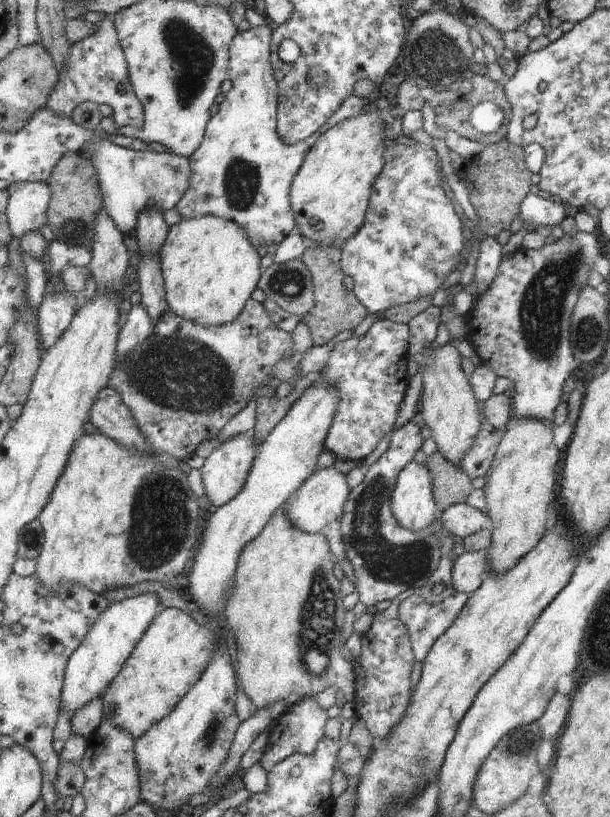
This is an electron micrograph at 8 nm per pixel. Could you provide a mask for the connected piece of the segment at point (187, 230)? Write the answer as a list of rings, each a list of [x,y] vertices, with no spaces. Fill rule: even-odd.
[[[210,215],[184,219],[170,227],[158,258],[170,311],[203,327],[227,325],[238,318],[261,277],[261,257],[244,229],[236,222]]]

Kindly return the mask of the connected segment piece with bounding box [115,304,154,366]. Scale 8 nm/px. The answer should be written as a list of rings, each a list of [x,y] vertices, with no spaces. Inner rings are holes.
[[[139,304],[130,309],[126,316],[126,324],[122,325],[117,336],[115,366],[124,357],[127,357],[137,346],[146,342],[146,339],[153,333],[153,324],[144,310]]]

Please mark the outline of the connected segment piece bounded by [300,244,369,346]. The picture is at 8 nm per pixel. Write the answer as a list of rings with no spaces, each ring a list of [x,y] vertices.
[[[312,244],[301,256],[313,278],[316,306],[314,310],[301,319],[308,324],[314,346],[330,342],[343,330],[354,330],[369,314],[368,309],[356,298],[353,290],[349,290],[342,282],[345,274],[341,267],[340,247],[318,247]]]

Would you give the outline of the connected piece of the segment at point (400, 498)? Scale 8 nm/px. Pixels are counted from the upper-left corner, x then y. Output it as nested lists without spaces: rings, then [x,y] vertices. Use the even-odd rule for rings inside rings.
[[[410,462],[398,473],[391,498],[397,523],[409,531],[421,531],[438,520],[433,484],[425,464]]]

